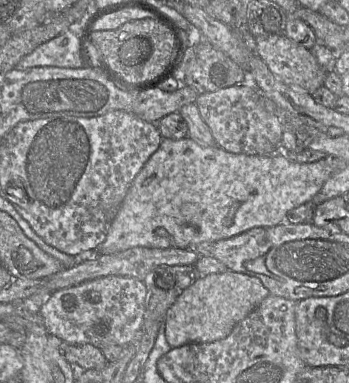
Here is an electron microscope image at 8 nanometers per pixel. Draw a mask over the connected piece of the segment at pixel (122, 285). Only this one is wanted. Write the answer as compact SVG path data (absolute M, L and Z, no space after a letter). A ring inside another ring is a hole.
M124 276L99 277L77 286L53 292L42 305L40 317L47 332L60 344L91 344L101 348L108 344L122 347L129 343L137 343L138 349L146 311L147 293L147 285L136 278Z

